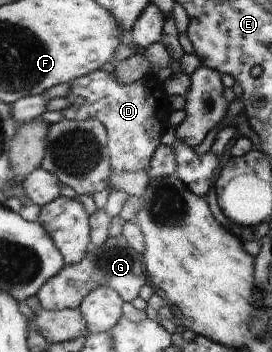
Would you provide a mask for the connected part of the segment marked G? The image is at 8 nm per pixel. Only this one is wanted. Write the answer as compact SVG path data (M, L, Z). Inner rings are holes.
M123 235L109 236L95 257L92 258L92 254L88 250L81 262L76 265L65 265L63 270L52 276L38 290L36 295L42 308L48 311L77 309L87 294L98 286L112 288L124 302L131 302L133 298L139 296L141 286L149 283L144 255L125 244L126 240Z

